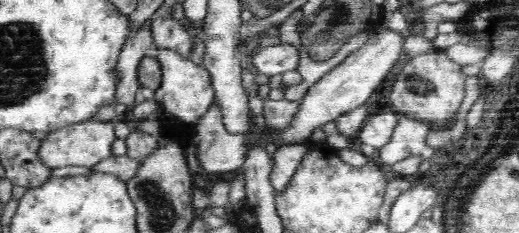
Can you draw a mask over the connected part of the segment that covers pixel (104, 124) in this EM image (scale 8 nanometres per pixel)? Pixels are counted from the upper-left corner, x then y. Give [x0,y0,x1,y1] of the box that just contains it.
[38,118,116,168]

